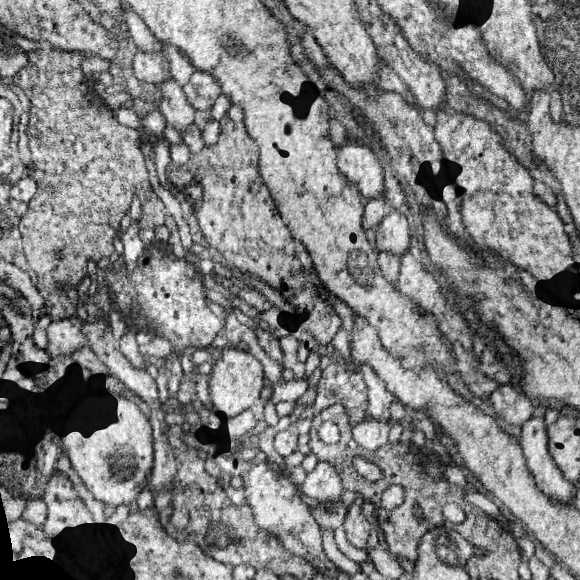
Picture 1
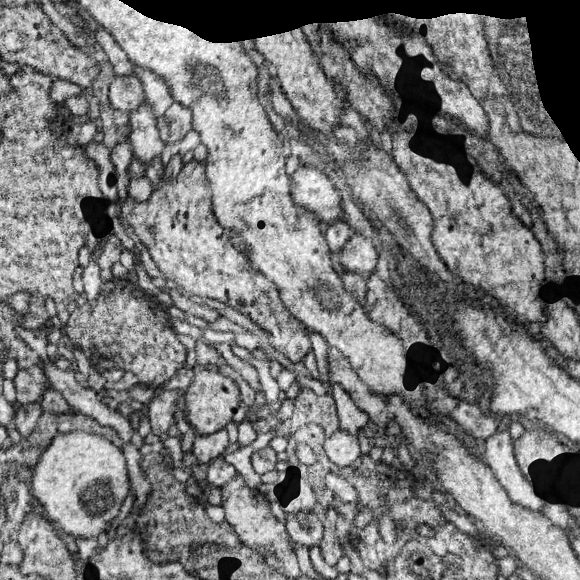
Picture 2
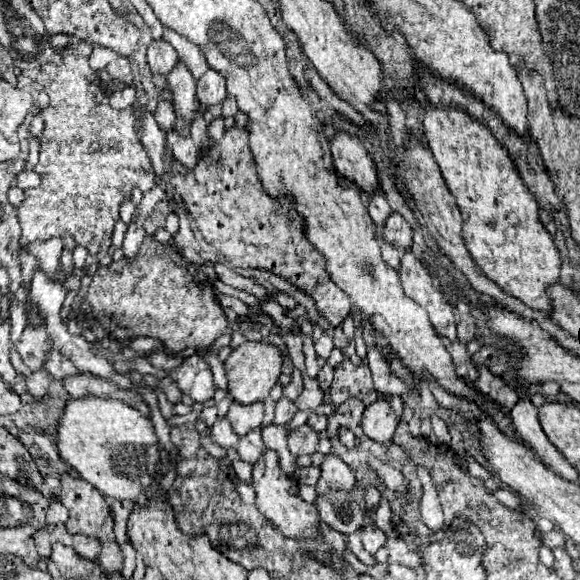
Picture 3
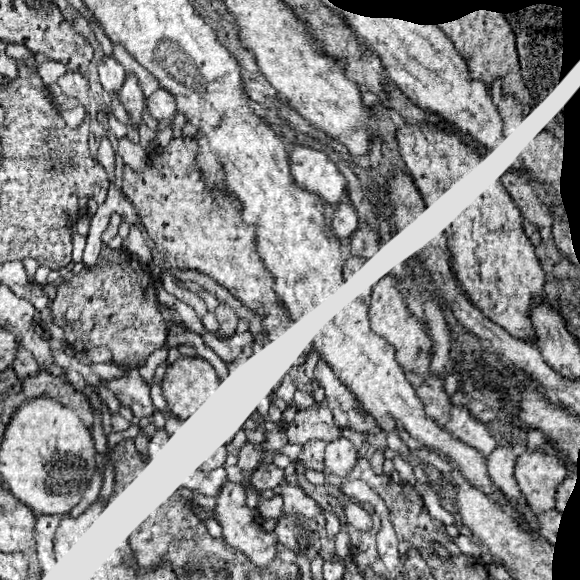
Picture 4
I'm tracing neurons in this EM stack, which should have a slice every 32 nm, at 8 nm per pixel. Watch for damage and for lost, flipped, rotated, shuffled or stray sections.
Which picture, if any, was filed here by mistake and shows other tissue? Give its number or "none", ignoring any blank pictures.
none

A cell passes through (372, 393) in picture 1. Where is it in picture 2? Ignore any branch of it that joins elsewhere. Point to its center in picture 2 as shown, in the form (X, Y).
(351, 419)

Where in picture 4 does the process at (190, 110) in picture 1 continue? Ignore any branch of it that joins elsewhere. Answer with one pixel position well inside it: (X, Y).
(131, 94)

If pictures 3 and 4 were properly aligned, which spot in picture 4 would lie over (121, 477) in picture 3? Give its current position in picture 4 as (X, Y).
(54, 494)

